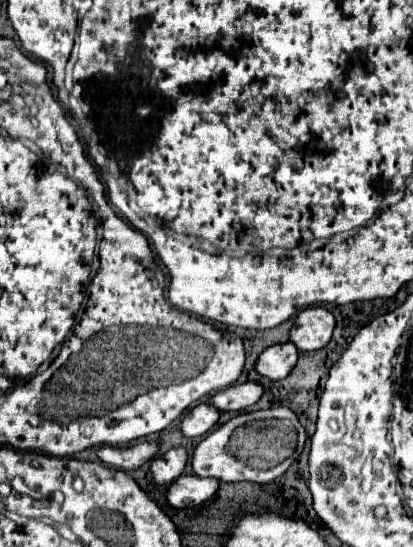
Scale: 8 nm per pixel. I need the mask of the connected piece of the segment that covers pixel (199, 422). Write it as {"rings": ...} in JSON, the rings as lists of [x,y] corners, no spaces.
{"rings":[[[203,401],[195,405],[183,419],[183,435],[185,437],[199,437],[211,431],[217,421],[221,419],[221,411],[215,409],[215,405],[209,405],[209,401]]]}

